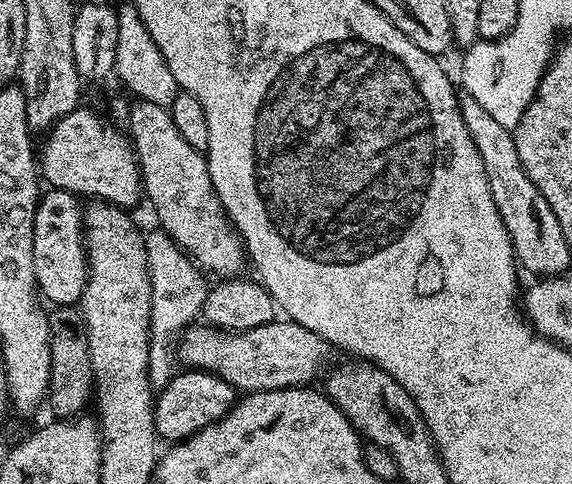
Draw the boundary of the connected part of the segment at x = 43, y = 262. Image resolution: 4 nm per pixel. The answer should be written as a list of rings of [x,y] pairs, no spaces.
[[[47,189],[40,194],[33,217],[33,273],[35,286],[48,304],[56,308],[70,307],[83,298],[83,290],[87,284],[83,212],[80,200],[70,191]]]

